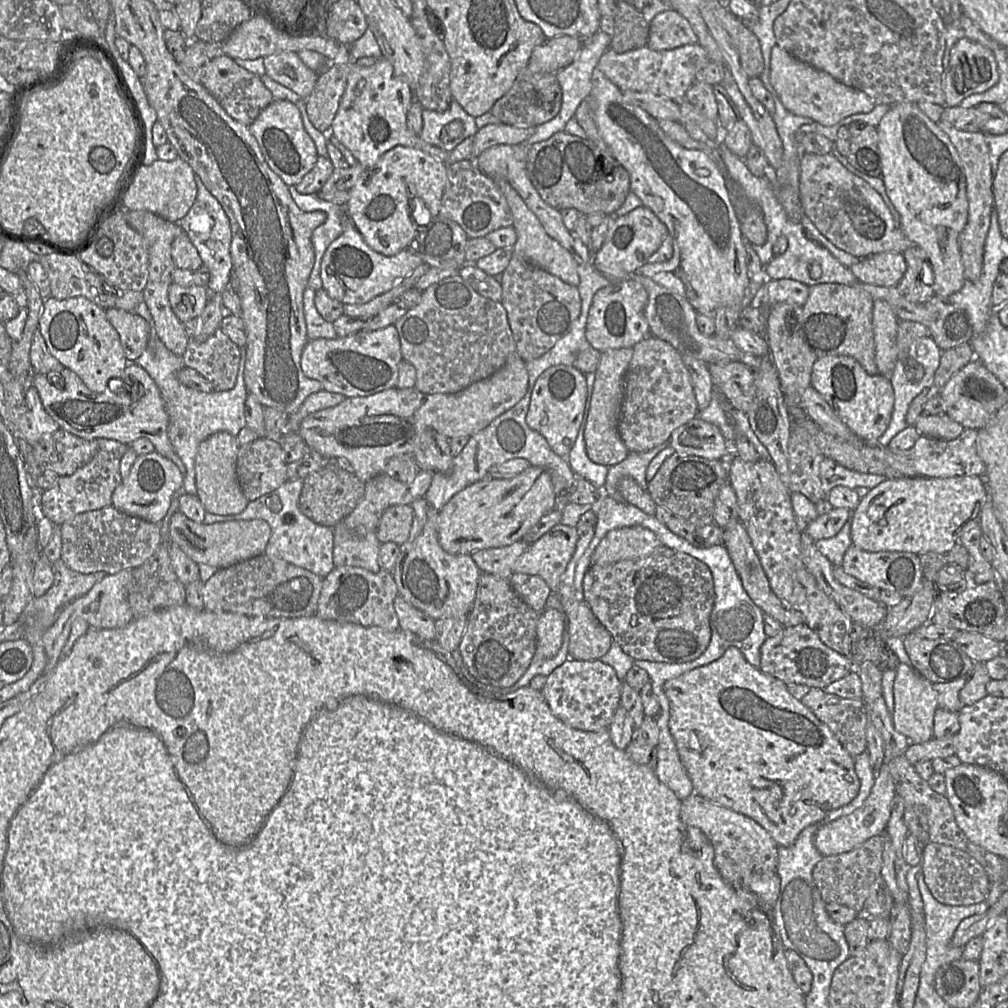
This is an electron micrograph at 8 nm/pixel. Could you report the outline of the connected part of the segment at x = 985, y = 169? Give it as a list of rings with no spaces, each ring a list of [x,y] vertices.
[[[938,121],[935,124],[949,137],[963,163],[967,182],[969,211],[967,223],[959,235],[959,246],[966,279],[978,281],[982,272],[984,245],[989,232],[991,214],[994,208],[992,192],[994,174],[989,148],[986,143],[986,134],[982,131],[961,131],[942,121]]]

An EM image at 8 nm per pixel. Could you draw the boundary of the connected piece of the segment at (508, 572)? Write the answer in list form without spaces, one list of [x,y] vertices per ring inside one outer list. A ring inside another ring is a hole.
[[[519,540],[503,547],[492,547],[473,552],[471,557],[481,572],[508,579],[513,573],[517,559],[530,544]]]

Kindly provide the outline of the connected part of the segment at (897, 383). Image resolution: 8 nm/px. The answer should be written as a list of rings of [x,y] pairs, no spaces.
[[[922,337],[913,342],[907,350],[902,351],[900,356],[897,356],[895,368],[890,375],[895,396],[892,417],[888,428],[878,439],[877,444],[886,447],[899,432],[907,428],[906,415],[909,406],[917,395],[932,385],[935,372],[940,364],[941,353],[942,350],[932,337]]]

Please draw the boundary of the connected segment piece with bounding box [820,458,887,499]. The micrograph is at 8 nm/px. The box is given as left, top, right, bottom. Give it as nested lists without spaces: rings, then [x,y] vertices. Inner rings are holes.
[[[828,458],[824,459],[820,464],[820,478],[824,499],[826,499],[829,492],[837,486],[847,487],[852,490],[858,487],[873,489],[887,480],[887,478],[882,475],[850,470]]]

